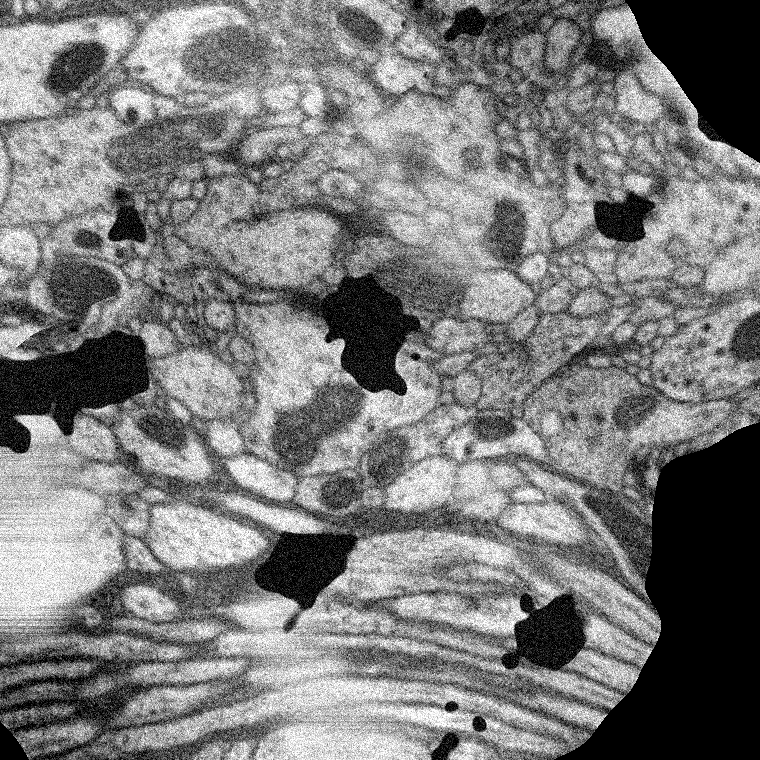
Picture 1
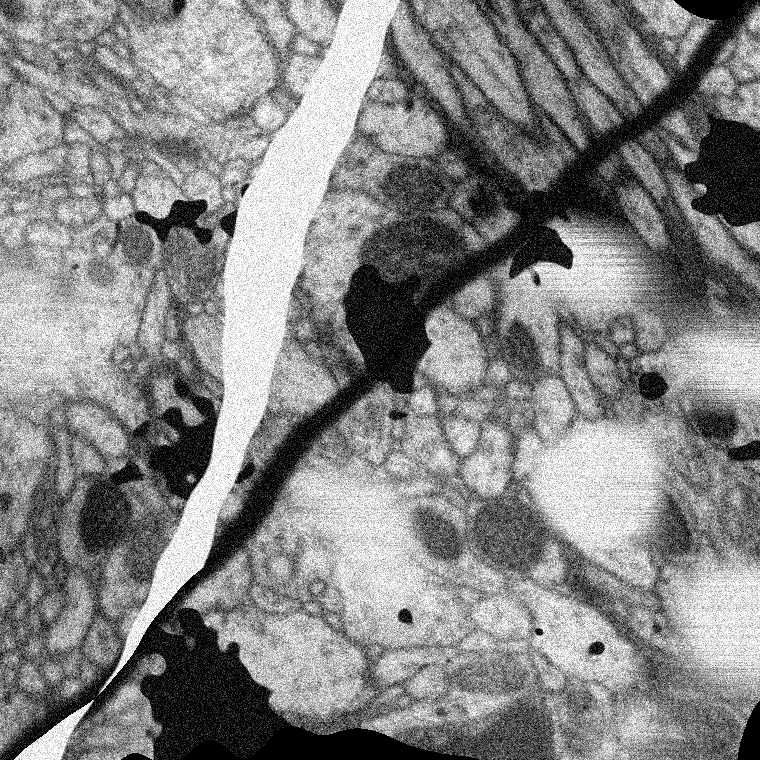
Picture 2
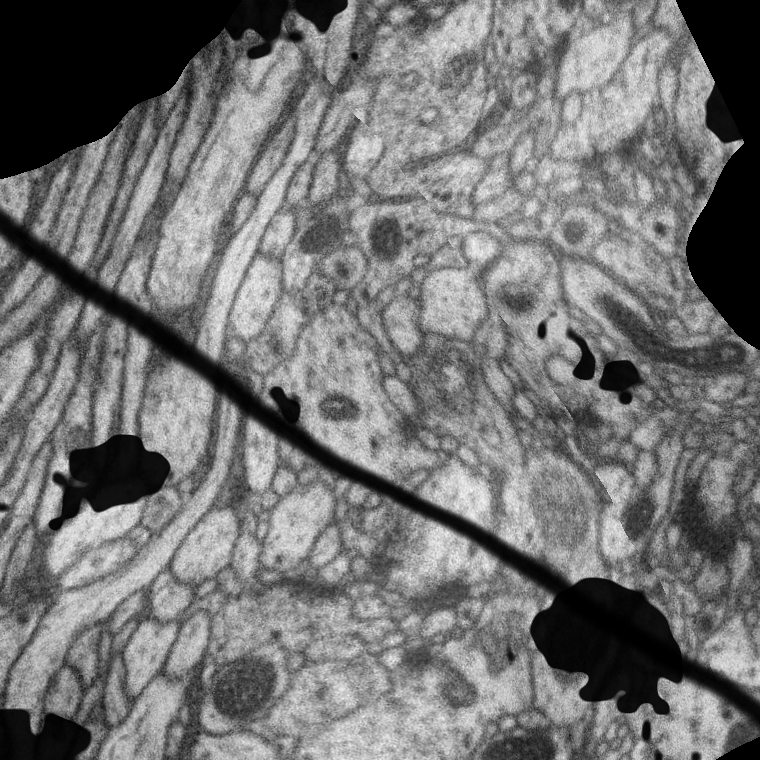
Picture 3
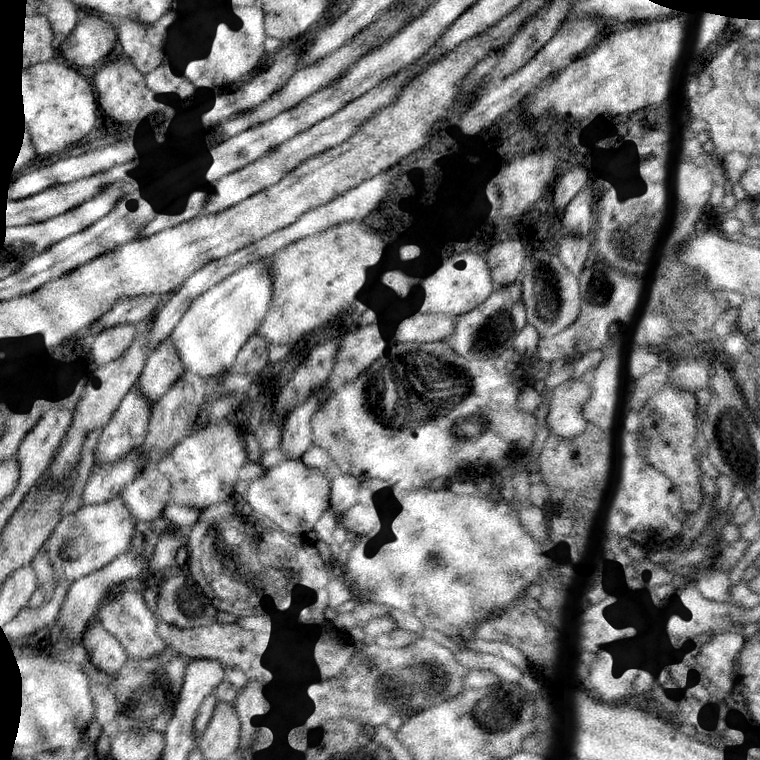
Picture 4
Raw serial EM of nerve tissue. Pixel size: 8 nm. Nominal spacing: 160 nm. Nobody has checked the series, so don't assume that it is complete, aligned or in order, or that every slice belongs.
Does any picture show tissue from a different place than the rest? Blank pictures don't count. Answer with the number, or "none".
none

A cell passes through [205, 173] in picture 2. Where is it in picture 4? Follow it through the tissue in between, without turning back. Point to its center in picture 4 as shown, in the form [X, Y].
[566, 422]

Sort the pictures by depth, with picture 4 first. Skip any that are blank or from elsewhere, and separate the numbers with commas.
4, 3, 1, 2

